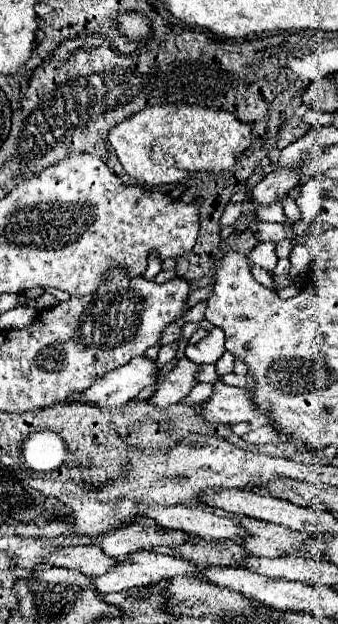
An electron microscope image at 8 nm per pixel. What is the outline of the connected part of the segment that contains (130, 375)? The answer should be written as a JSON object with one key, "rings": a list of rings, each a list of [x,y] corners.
{"rings":[[[134,357],[134,361],[128,361],[126,365],[106,373],[92,387],[82,393],[70,395],[66,401],[94,403],[98,407],[118,407],[138,397],[144,387],[158,381],[158,371],[160,369],[154,359]]]}

